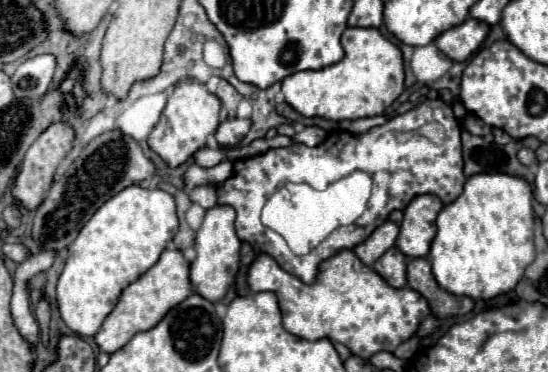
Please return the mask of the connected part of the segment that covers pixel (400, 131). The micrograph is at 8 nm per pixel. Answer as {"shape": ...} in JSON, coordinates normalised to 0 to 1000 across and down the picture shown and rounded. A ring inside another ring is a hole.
{"shape":[[[781,266],[781,272],[770,272],[763,288],[734,309],[723,309],[719,320],[704,325],[693,341],[679,341],[668,358],[646,363],[635,352],[609,352],[591,374],[591,384],[577,395],[529,390],[518,401],[493,401],[456,427],[438,427],[427,438],[427,470],[412,481],[398,508],[398,546],[423,551],[431,562],[431,632],[438,648],[453,648],[467,680],[496,685],[504,707],[529,739],[551,750],[555,761],[569,761],[569,750],[577,745],[580,712],[588,702],[602,696],[624,669],[642,669],[653,653],[661,653],[693,599],[708,589],[708,578],[719,562],[741,562],[741,551],[755,530],[796,524],[807,535],[810,551],[818,551],[832,535],[832,524],[839,524],[850,492],[839,358],[843,358],[843,336],[828,309],[825,282],[810,277],[807,266],[788,266],[788,272]],[[785,331],[796,331],[799,341],[807,341],[810,368],[803,384],[792,384],[777,363],[770,363],[766,347]],[[624,460],[631,460],[631,470],[642,460],[675,465],[682,503],[679,503],[679,530],[672,540],[668,567],[642,605],[617,610],[613,621],[606,621],[566,680],[540,691],[507,626],[478,605],[474,594],[478,556],[496,530],[496,519],[526,487],[555,492],[573,503],[577,513],[591,513],[602,503],[602,492],[628,476]]]}

